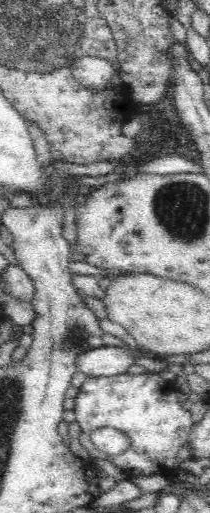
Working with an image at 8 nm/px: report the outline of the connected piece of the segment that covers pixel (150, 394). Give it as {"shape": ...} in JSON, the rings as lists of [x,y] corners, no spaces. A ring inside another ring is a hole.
{"shape":[[[124,372],[110,377],[86,376],[75,396],[73,410],[82,429],[80,444],[90,453],[91,460],[109,460],[122,468],[128,477],[161,474],[175,482],[182,477],[180,470],[175,469],[176,456],[189,441],[194,425],[191,411],[186,411],[180,405],[181,398],[174,381],[164,380],[156,372]],[[105,426],[114,427],[125,434],[127,448],[124,453],[110,457],[97,449],[90,433]]]}

